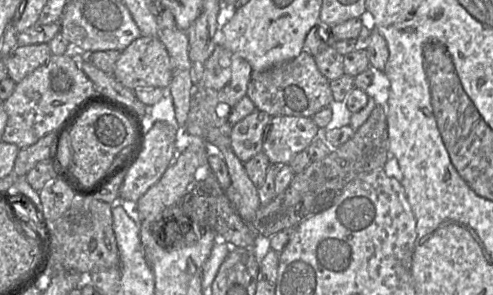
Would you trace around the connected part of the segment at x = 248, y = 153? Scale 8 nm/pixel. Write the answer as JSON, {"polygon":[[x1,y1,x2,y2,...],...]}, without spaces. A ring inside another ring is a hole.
{"polygon":[[256,109,231,128,231,146,241,162,246,163,262,152,265,131,271,118,266,112]]}

